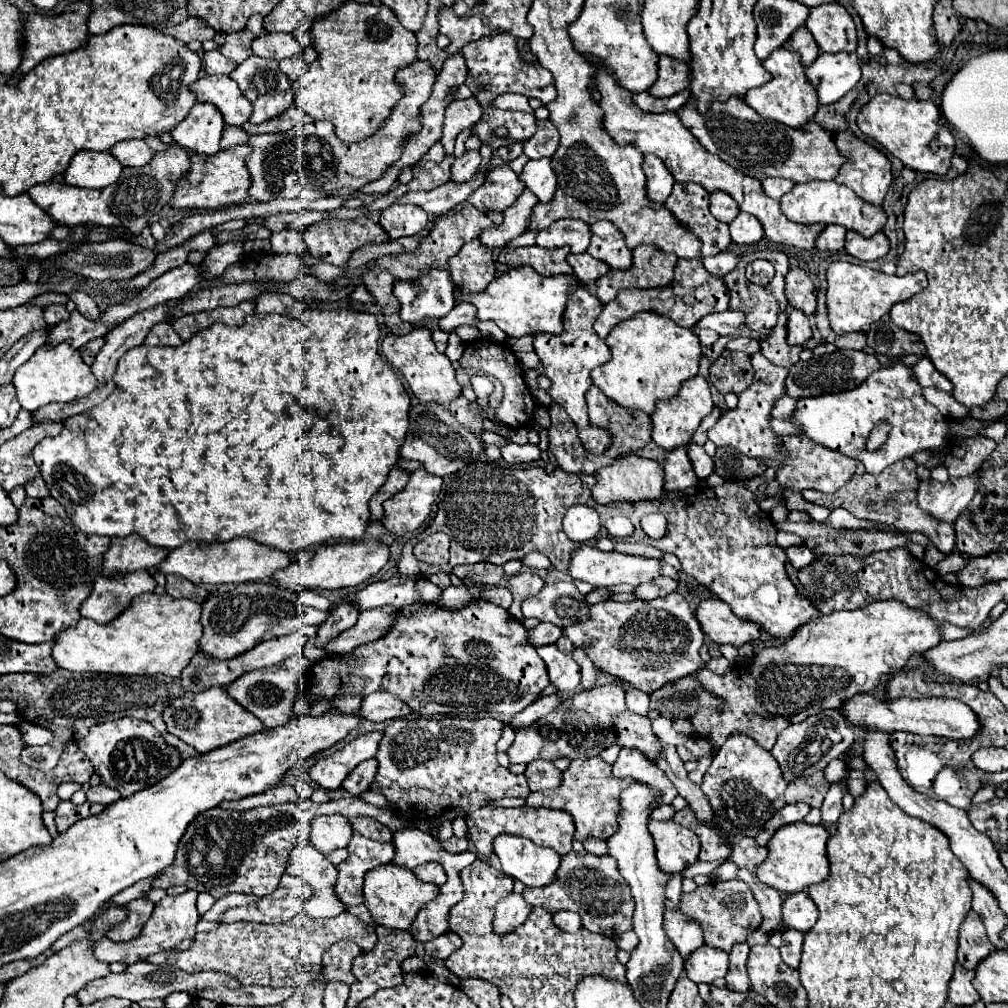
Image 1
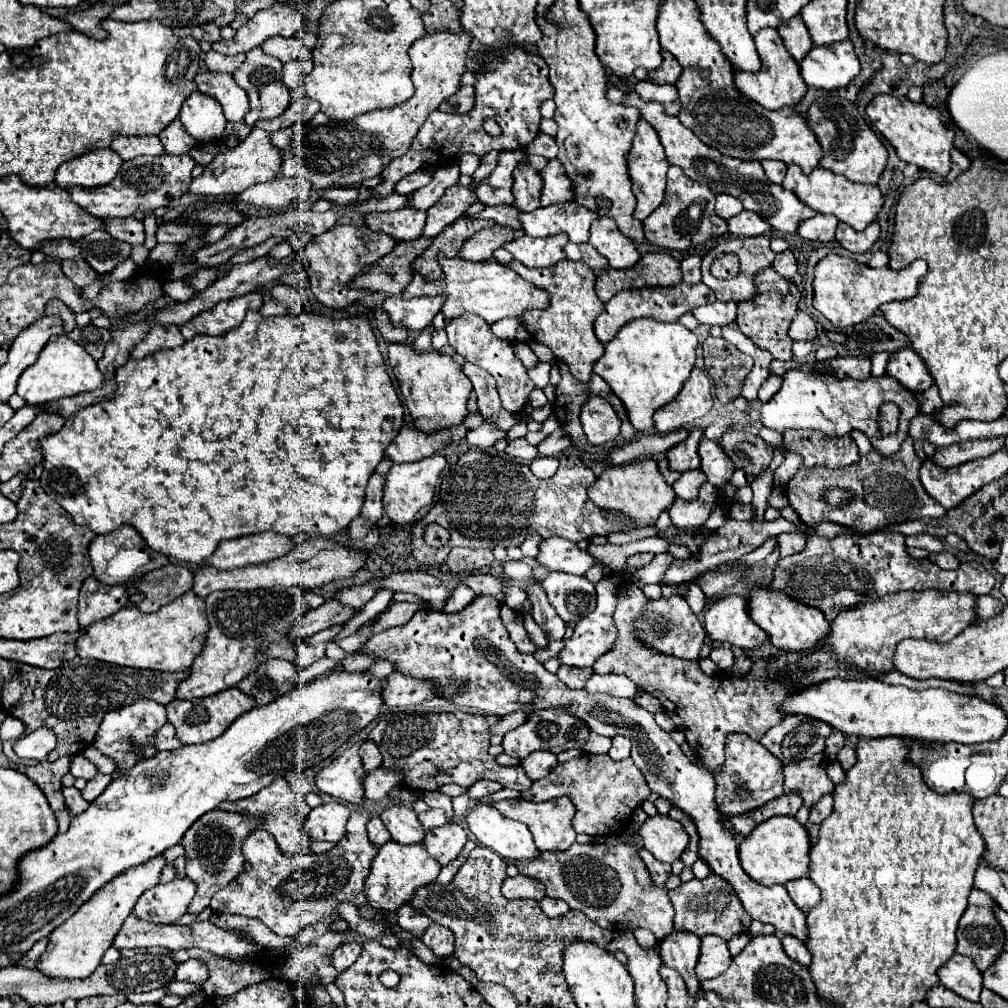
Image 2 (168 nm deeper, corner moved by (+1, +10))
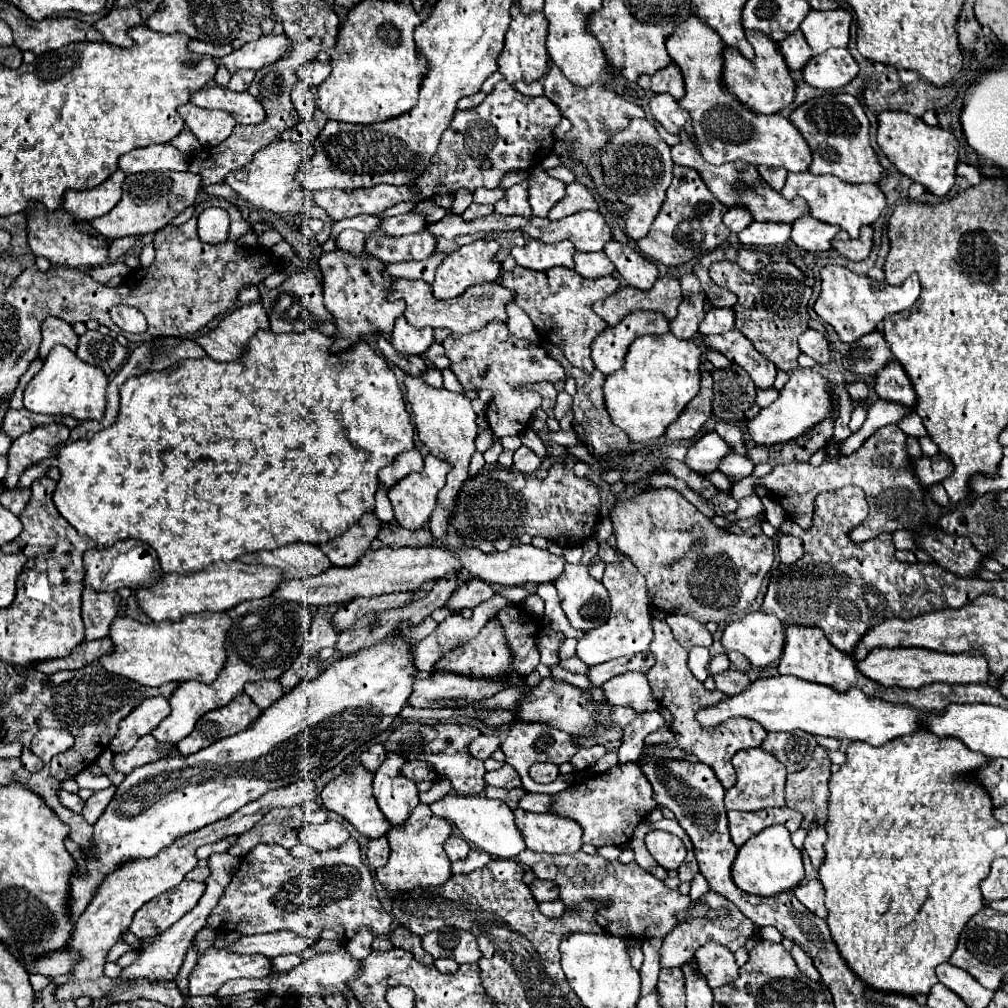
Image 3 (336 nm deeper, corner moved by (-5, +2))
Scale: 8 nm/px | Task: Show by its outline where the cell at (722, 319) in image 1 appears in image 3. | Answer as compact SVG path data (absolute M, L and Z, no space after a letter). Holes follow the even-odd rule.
M709 309L703 323L699 325L699 333L709 335L709 333L725 333L735 329L735 313L733 309Z

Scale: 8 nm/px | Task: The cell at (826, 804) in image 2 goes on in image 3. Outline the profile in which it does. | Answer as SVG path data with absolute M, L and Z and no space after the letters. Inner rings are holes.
M815 827L815 829L809 829L809 833L807 833L805 851L807 851L807 855L811 859L811 865L815 869L819 869L821 863L825 861L825 847L823 847L825 839L827 839L825 827Z

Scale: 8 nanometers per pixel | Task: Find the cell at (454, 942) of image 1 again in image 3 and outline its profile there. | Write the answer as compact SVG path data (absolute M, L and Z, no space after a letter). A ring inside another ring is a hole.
M443 927L425 935L423 949L435 959L449 957L457 963L477 963L477 959L481 959L477 937L465 929L455 927Z

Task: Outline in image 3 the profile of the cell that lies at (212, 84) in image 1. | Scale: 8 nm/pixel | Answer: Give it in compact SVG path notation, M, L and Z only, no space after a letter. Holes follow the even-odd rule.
M209 87L193 93L191 103L203 109L221 109L229 113L239 125L257 125L265 119L263 105L247 91L233 93L225 87Z

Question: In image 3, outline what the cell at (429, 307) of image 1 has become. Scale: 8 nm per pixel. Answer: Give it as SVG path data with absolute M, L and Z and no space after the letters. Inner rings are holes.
M403 317L395 319L393 327L393 347L401 355L423 355L427 347L433 343L433 329L415 329L407 325Z

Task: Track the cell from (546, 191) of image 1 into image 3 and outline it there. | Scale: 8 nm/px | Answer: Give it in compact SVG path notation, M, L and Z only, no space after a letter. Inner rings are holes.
M571 183L571 185L567 185L565 197L557 203L557 207L553 207L553 209L549 211L547 217L549 217L551 221L559 221L559 219L569 217L569 215L573 215L573 213L577 213L577 211L583 211L583 209L599 209L599 207L597 207L591 191L589 191L585 185L581 185L581 183Z

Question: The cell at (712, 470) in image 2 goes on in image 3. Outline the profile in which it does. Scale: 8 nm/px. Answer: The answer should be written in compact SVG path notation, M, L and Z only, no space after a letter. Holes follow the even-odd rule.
M729 453L727 457L723 457L721 467L719 467L719 471L723 471L733 483L751 475L753 469L755 469L755 463L739 453Z

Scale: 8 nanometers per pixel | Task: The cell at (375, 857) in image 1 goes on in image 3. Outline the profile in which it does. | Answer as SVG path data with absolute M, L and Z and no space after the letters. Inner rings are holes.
M351 837L351 839L347 839L347 843L343 843L341 847L333 849L333 851L325 851L325 853L317 853L317 855L309 855L309 857L303 857L303 859L293 857L293 855L291 855L285 847L277 847L277 845L257 845L253 851L249 851L249 853L241 859L239 869L235 871L233 879L231 879L231 881L229 881L229 885L225 887L225 891L223 891L223 895L221 895L221 899L219 899L217 907L211 911L211 915L209 915L209 919L207 919L207 925L205 925L205 927L209 927L209 929L217 931L217 929L221 929L221 925L223 925L223 929L225 929L225 931L237 931L237 933L241 933L241 935L273 933L273 931L289 929L289 931L295 931L295 933L297 933L297 935L301 935L301 937L319 937L323 929L333 929L333 931L337 931L339 935L343 935L343 939L351 939L351 937L359 931L359 927L369 927L375 935L389 935L391 915L389 915L385 909L381 909L381 903L379 903L377 895L375 895L375 887L373 887L371 871L369 871L369 867L361 861L361 853L359 853L359 843L357 843L357 839L353 839L353 837Z

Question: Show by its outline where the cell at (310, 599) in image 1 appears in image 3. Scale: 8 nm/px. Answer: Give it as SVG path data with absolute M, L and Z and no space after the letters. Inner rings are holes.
M315 615L307 643L301 649L301 655L305 655L307 659L315 657L323 647L335 647L335 643L337 643L337 633L333 625L327 619L323 619L321 615Z

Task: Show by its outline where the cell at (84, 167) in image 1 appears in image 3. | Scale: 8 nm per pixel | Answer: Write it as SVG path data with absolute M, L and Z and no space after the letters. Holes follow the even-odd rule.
M117 169L105 183L101 183L97 189L91 191L67 191L63 209L73 215L77 221L91 221L115 207L115 203L121 199L121 183L125 179L125 173Z

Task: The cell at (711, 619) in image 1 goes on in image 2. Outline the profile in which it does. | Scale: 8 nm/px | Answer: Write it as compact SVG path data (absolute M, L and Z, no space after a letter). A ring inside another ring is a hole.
M741 595L713 601L705 611L705 631L711 639L741 649L755 649L767 639L767 633L747 615L747 599Z

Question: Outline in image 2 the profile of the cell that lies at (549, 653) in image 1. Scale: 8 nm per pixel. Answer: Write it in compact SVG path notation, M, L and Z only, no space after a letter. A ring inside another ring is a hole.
M607 575L605 579L601 579L597 583L595 611L580 619L575 625L573 637L565 639L565 649L557 655L561 665L567 665L567 667L591 667L597 657L601 657L603 653L607 653L613 647L613 643L617 639L617 627L613 623L613 611L615 611L615 605L617 605L617 591L619 591L621 581L623 581L621 575Z

